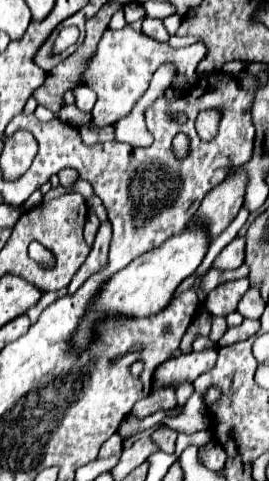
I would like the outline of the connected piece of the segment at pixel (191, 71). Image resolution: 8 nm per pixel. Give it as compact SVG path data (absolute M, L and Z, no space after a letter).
M131 25L119 29L119 31L105 31L103 39L99 41L99 49L95 57L91 59L83 79L87 87L91 87L97 93L97 103L91 111L93 123L97 127L113 125L121 117L125 117L133 105L141 99L141 95L147 91L149 81L155 73L155 69L167 61L175 63L177 75L187 75L191 79L191 85L197 81L197 65L205 57L207 47L203 43L195 43L185 49L175 49L169 43L159 43L151 37L147 37L143 31L135 31Z

